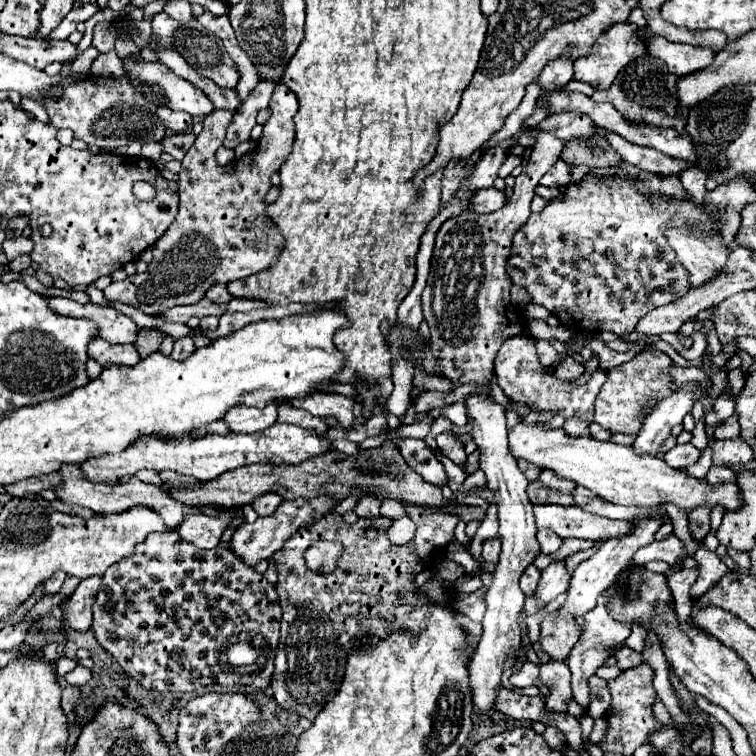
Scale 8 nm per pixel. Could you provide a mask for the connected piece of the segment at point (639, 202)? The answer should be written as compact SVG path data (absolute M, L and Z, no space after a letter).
M586 174L580 182L566 184L560 198L548 200L542 212L530 214L528 222L514 234L506 262L510 282L514 286L522 286L530 294L532 304L544 306L560 320L562 326L584 334L614 332L616 336L624 336L632 332L636 322L650 310L676 302L688 294L688 272L680 266L664 232L686 226L694 238L712 238L712 234L720 230L718 212L710 212L706 204L692 206L692 202L684 198L644 194L642 188L644 180L630 178L628 174Z

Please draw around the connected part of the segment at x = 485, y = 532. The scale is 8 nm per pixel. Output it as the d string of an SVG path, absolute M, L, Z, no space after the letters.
M490 504L487 508L485 519L478 528L469 550L475 558L481 559L481 564L485 563L481 554L482 543L486 537L498 536L498 528L499 522L497 506L495 504Z

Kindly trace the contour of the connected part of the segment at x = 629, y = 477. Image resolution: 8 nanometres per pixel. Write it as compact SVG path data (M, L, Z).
M520 420L514 428L510 428L508 432L508 448L510 454L516 460L526 460L532 462L536 466L540 466L542 470L552 470L556 476L564 478L564 480L572 480L588 490L592 490L594 494L602 496L604 500L612 502L612 504L622 504L622 506L656 506L656 504L664 504L664 502L672 502L678 508L692 512L696 506L700 504L708 504L710 508L716 504L722 504L726 510L738 510L740 508L740 490L734 482L722 482L722 484L708 484L706 480L696 480L692 476L688 476L682 470L674 470L670 468L662 458L650 456L650 454L642 454L638 456L630 446L620 446L614 442L600 442L596 438L588 438L588 436L568 436L562 428L544 428L538 422L528 424L526 420Z

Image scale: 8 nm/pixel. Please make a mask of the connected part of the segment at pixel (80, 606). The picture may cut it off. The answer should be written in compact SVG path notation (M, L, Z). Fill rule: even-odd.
M100 576L86 578L86 580L80 582L76 592L70 596L70 600L68 600L68 604L62 612L64 624L68 628L80 630L80 632L90 628L90 624L92 624L92 604L96 600L96 592L100 588L100 582L102 582Z

